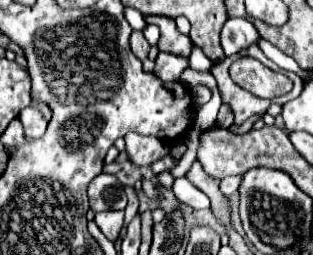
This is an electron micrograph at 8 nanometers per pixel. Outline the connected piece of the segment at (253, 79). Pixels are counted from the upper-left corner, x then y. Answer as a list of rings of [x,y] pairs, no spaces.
[[[253,57],[237,59],[230,67],[230,76],[237,85],[251,87],[251,93],[257,97],[279,97],[291,91],[292,81],[289,81],[283,73],[269,71],[261,61]]]

